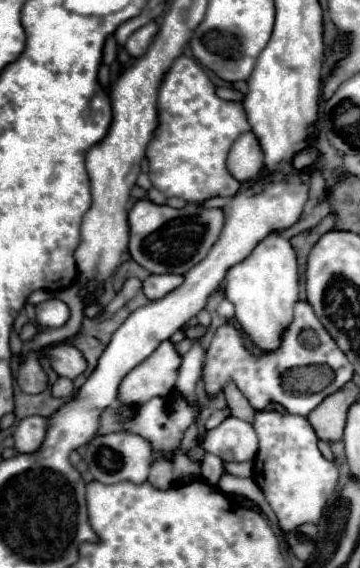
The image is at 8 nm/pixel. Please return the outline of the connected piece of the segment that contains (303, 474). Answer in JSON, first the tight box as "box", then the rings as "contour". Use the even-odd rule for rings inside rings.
{"box":[253,412,337,534],"contour":[[[255,412],[253,424],[259,436],[259,452],[255,456],[253,478],[273,508],[279,528],[289,534],[301,524],[317,524],[327,498],[337,486],[337,468],[325,460],[317,448],[317,436],[303,416],[279,412]]]}

